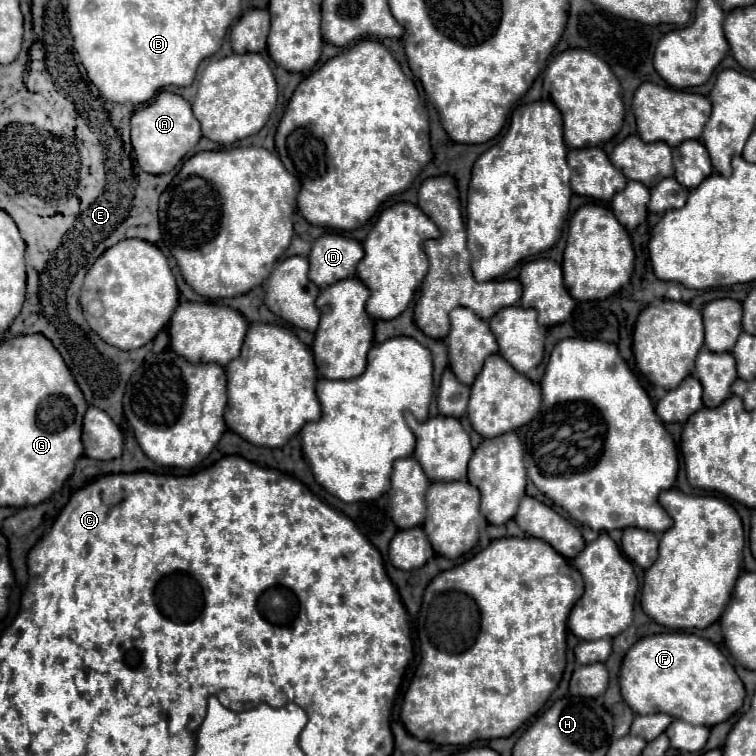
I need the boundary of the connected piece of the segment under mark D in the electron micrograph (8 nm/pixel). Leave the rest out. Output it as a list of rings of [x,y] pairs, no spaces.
[[[339,233],[319,237],[309,253],[309,277],[317,287],[333,285],[355,275],[355,267],[363,257],[359,241]]]

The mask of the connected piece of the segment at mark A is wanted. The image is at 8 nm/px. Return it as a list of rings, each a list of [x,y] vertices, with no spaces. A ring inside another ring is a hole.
[[[159,93],[147,107],[141,107],[131,117],[131,143],[137,163],[145,173],[169,173],[201,139],[199,121],[191,113],[191,103],[175,93]]]

